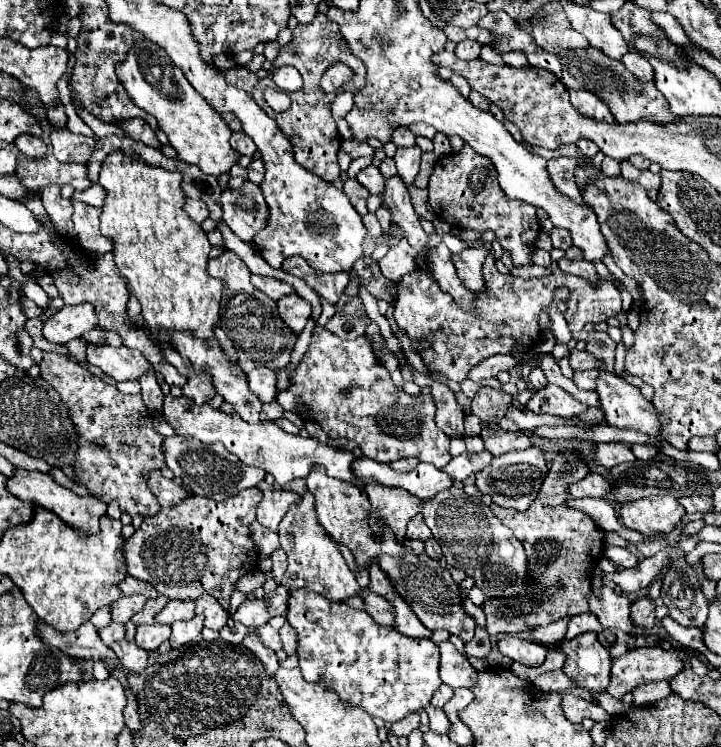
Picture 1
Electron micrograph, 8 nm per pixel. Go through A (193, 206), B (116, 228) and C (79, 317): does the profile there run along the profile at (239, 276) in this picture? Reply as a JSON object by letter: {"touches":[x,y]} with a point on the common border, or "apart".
{"A":"apart","B":{"touches":[222,288]},"C":"apart"}

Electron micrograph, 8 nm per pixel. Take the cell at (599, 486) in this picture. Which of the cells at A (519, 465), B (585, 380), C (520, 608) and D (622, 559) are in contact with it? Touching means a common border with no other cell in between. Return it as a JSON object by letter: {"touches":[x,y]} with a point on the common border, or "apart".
{"A":"apart","B":"apart","C":{"touches":[576,482]},"D":"apart"}

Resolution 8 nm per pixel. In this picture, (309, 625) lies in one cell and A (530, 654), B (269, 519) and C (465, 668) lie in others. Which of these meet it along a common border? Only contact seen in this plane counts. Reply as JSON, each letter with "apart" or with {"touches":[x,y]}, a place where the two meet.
{"A":"apart","B":"apart","C":{"touches":[439,664]}}

